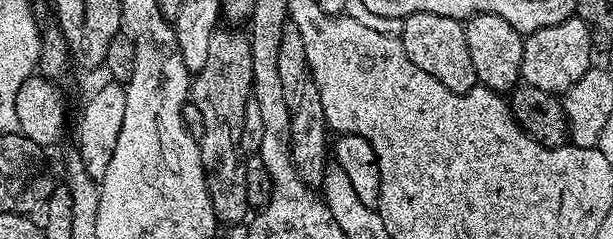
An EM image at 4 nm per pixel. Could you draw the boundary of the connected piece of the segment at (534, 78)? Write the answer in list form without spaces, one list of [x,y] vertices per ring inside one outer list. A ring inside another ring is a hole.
[[[579,17],[563,21],[559,25],[547,25],[547,29],[539,29],[535,33],[524,36],[523,65],[521,78],[535,89],[543,89],[547,93],[560,96],[569,91],[583,73],[594,66],[593,51],[595,44],[589,27]]]

